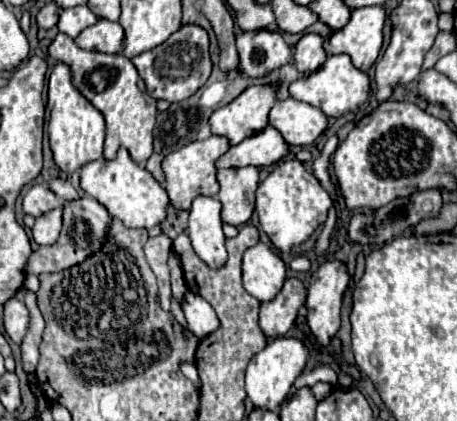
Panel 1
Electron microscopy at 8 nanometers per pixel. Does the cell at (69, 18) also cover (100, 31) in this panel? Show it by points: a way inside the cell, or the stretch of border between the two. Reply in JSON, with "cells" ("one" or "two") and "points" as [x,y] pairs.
{"cells":"two","points":[[74,38],[76,38],[84,29],[86,29],[86,27],[94,25],[94,23],[96,23],[96,21],[98,21],[99,18]]}

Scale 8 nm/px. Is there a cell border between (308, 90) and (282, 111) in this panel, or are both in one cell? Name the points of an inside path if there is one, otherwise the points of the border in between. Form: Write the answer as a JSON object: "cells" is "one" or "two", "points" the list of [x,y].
{"cells":"two","points":[[290,97],[298,99],[298,101],[305,101],[306,103],[313,105],[314,107],[318,107],[318,109],[321,109],[331,120]]}

